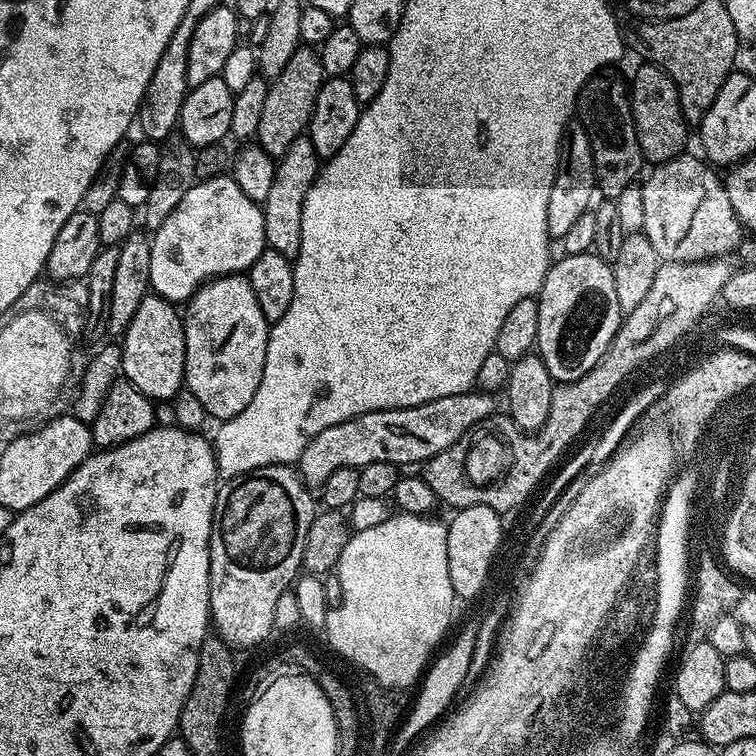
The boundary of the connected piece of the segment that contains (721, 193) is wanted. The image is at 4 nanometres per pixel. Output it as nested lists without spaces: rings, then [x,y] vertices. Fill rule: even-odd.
[[[681,154],[665,159],[655,165],[656,172],[648,176],[648,181],[643,182],[642,214],[644,215],[643,233],[650,238],[650,246],[660,255],[661,261],[675,258],[676,260],[709,257],[731,253],[740,240],[742,225],[740,219],[734,214],[734,206],[730,206],[728,190],[723,179],[716,177],[716,172],[699,155],[687,156]]]

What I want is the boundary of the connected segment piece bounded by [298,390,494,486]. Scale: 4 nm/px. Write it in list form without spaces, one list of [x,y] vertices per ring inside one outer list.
[[[469,390],[446,398],[434,398],[413,408],[387,408],[338,422],[308,442],[300,455],[298,471],[305,484],[319,486],[334,474],[334,470],[345,466],[365,468],[370,462],[423,465],[493,415],[491,398],[487,391]]]

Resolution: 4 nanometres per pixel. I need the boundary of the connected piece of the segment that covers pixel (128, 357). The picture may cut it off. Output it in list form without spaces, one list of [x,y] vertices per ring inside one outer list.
[[[149,294],[142,298],[142,306],[138,306],[134,322],[130,322],[122,337],[123,379],[153,402],[171,402],[185,387],[186,334],[183,315],[179,311],[176,313],[176,308],[173,301]]]

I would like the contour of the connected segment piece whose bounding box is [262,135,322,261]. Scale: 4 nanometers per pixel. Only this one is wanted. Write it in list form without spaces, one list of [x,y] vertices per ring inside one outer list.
[[[307,135],[299,136],[290,144],[284,156],[275,161],[276,173],[270,194],[262,204],[264,209],[264,242],[267,247],[278,250],[287,260],[295,261],[302,246],[302,206],[310,188],[322,167],[322,158],[314,150]]]

